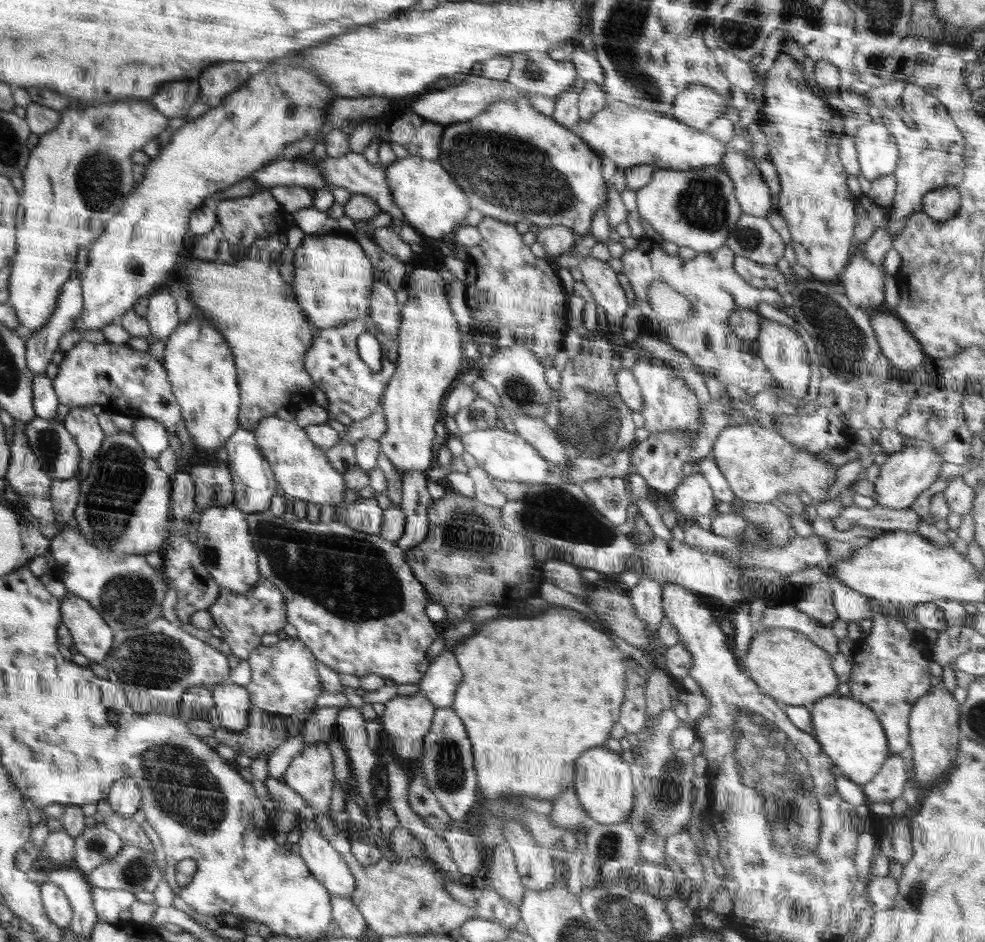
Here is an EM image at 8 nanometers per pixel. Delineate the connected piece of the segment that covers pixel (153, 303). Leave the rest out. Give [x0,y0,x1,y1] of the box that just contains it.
[144,286,181,342]

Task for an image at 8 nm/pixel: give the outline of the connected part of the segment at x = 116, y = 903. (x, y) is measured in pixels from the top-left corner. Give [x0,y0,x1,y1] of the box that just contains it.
[91,887,136,923]

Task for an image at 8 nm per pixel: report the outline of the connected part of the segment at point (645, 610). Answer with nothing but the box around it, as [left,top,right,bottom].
[629,576,665,636]

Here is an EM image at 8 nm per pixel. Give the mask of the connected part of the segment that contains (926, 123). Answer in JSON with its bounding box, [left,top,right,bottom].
[879,84,965,240]

